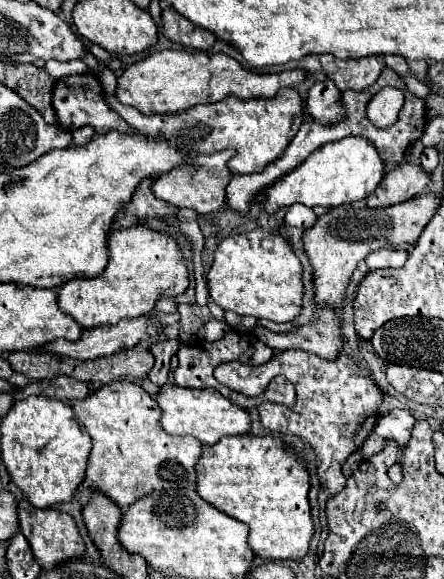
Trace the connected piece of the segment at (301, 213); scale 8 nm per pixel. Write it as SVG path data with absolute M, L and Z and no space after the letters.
M290 205L290 209L284 215L284 223L292 225L292 227L300 227L300 229L308 229L312 223L316 221L316 213L306 207L306 205Z

